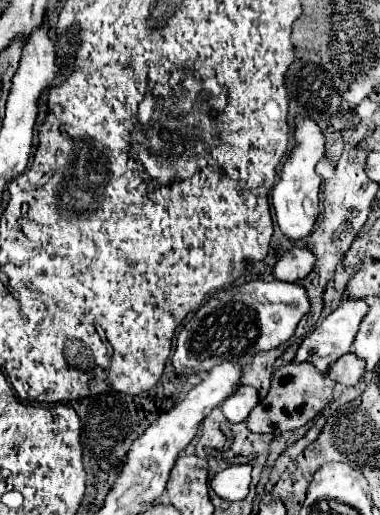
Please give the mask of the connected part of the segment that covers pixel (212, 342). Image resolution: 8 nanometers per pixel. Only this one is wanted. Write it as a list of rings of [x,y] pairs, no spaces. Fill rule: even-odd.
[[[253,280],[237,288],[219,290],[197,312],[183,320],[171,358],[173,370],[183,376],[199,370],[209,372],[221,362],[243,362],[245,356],[277,348],[293,336],[307,310],[309,300],[305,288],[291,282]]]

